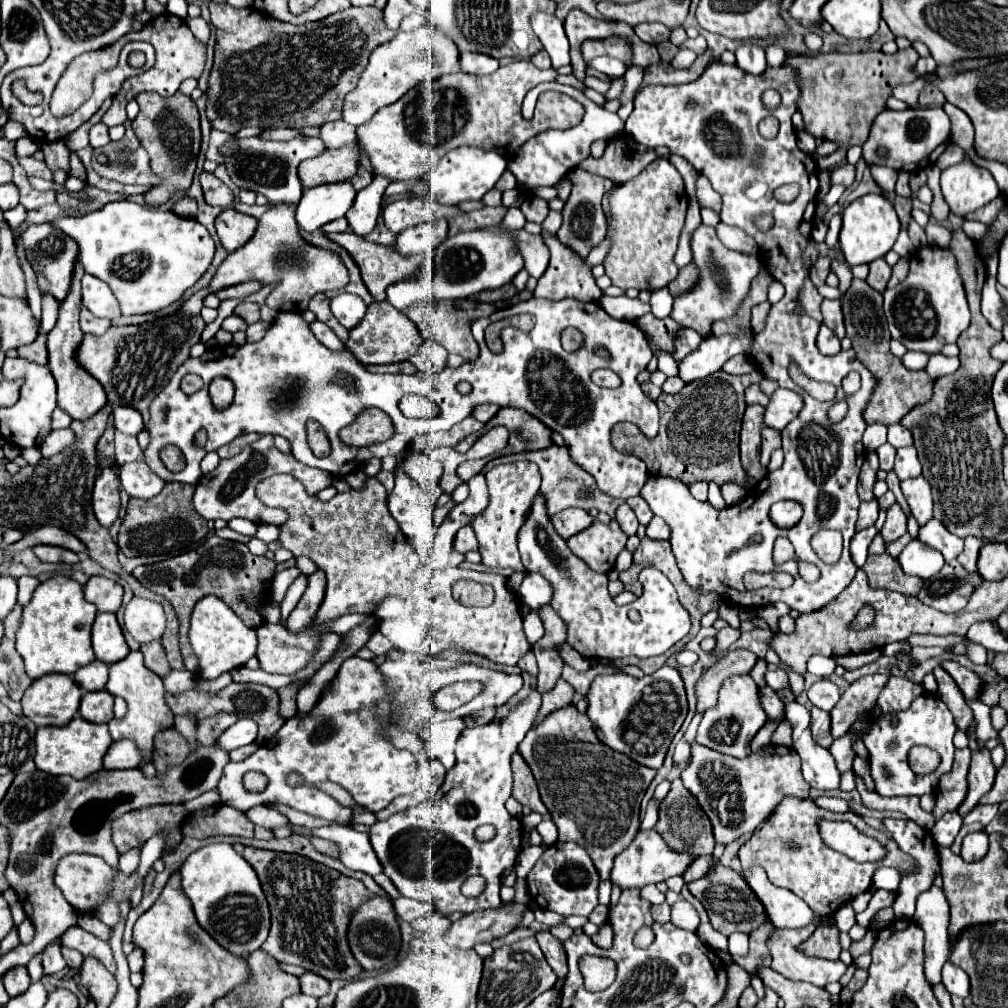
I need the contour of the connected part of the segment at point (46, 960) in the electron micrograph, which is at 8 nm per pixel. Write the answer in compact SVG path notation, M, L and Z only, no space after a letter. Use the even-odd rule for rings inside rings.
M49 947L43 953L43 969L45 969L45 975L53 975L53 973L59 973L65 969L65 961L59 953L59 947Z

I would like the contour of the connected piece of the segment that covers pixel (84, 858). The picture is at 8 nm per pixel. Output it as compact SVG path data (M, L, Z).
M69 853L65 857L59 859L57 869L55 869L55 885L61 889L61 893L65 895L65 899L71 903L71 907L79 913L89 913L95 909L95 905L99 901L105 899L107 887L113 895L115 901L119 901L119 897L127 897L131 895L133 887L135 887L135 875L133 877L123 877L123 873L119 873L113 881L111 881L111 873L113 869L95 855L85 855L85 853Z

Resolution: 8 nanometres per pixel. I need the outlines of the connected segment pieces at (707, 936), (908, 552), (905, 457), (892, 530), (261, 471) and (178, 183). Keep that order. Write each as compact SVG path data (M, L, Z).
M699 926L697 930L698 935L704 940L705 944L713 949L728 950L728 939L726 936L714 930L710 926Z
M913 539L901 551L897 561L899 561L905 575L915 575L915 577L921 577L921 579L929 579L935 573L939 573L941 565L945 563L943 555L937 549L933 549L929 545L923 545L917 539Z
M901 447L901 449L897 449L897 457L895 457L893 471L897 473L897 477L901 481L921 475L921 463L917 459L915 447Z
M893 503L887 509L887 519L885 519L885 525L881 529L881 535L883 535L885 543L891 543L905 533L907 533L907 517L905 517L903 509L899 507L899 503Z
M263 435L255 443L247 445L235 457L221 459L215 471L211 471L211 473L201 477L201 481L197 483L195 495L193 495L195 511L201 517L205 517L207 521L215 521L215 519L229 521L229 519L235 519L235 517L243 517L243 519L249 519L249 521L253 521L257 525L271 523L271 525L279 527L279 525L283 525L283 521L287 521L287 513L283 513L283 509L267 507L255 495L257 483L267 479L269 475L275 475L275 473L289 473L289 475L297 477L305 485L305 489L310 495L319 493L321 489L325 489L325 487L329 487L333 483L331 475L323 473L321 469L311 469L311 467L295 461L295 457L277 451L275 445L273 445L273 437L271 435Z
M177 91L171 97L161 97L157 93L139 93L137 103L141 107L137 119L133 121L133 129L141 145L149 153L151 171L159 177L159 185L153 187L153 203L151 207L159 207L167 203L175 193L187 191L191 187L191 179L195 173L195 161L201 145L201 129L199 129L199 113L197 105L191 97Z

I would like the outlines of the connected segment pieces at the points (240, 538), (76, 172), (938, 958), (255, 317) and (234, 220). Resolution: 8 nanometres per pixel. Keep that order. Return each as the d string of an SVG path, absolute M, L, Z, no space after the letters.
M225 527L223 529L215 530L215 534L222 539L225 539L228 541L245 543L245 544L247 544L251 540L250 537L242 535L240 533L237 533L237 532L229 529L229 527Z
M71 151L71 165L69 165L69 175L71 177L77 177L81 181L87 181L87 175L85 175L85 167L81 163L81 159L77 157L75 151Z
M931 887L919 895L917 911L913 921L925 931L925 979L931 987L941 983L941 967L949 959L951 947L947 945L947 927L949 927L949 905L943 895L943 889Z
M241 303L235 309L235 315L239 315L241 319L245 319L249 325L259 321L259 305L257 303Z
M227 207L217 215L215 227L217 227L217 235L219 235L221 245L227 251L235 251L253 237L253 233L257 229L257 219Z

